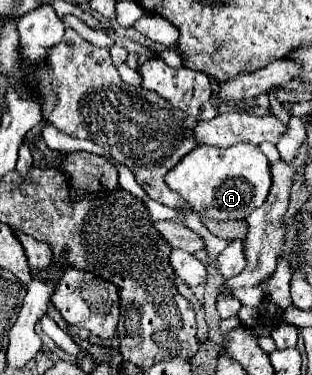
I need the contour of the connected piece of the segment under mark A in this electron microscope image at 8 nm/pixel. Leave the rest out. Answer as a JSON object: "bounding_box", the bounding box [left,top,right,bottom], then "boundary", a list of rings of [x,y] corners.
{"bounding_box":[165,144,271,220],"boundary":[[[237,144],[229,148],[197,146],[183,160],[179,160],[179,164],[167,174],[165,182],[203,218],[245,220],[265,202],[271,188],[271,174],[269,160],[253,144]]]}

